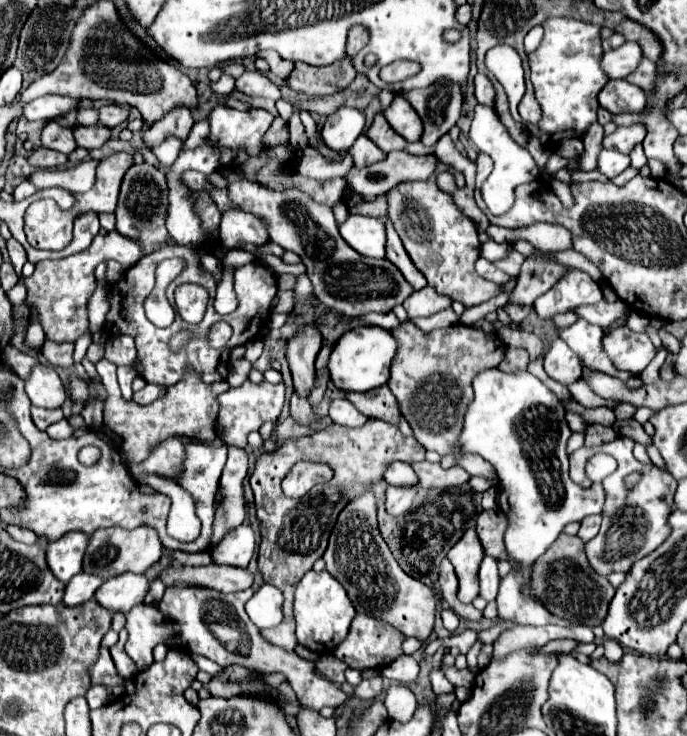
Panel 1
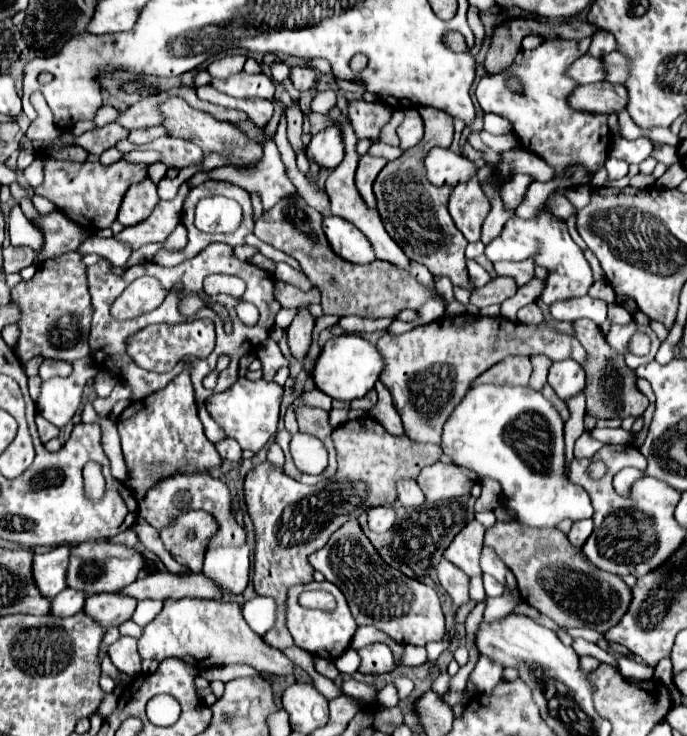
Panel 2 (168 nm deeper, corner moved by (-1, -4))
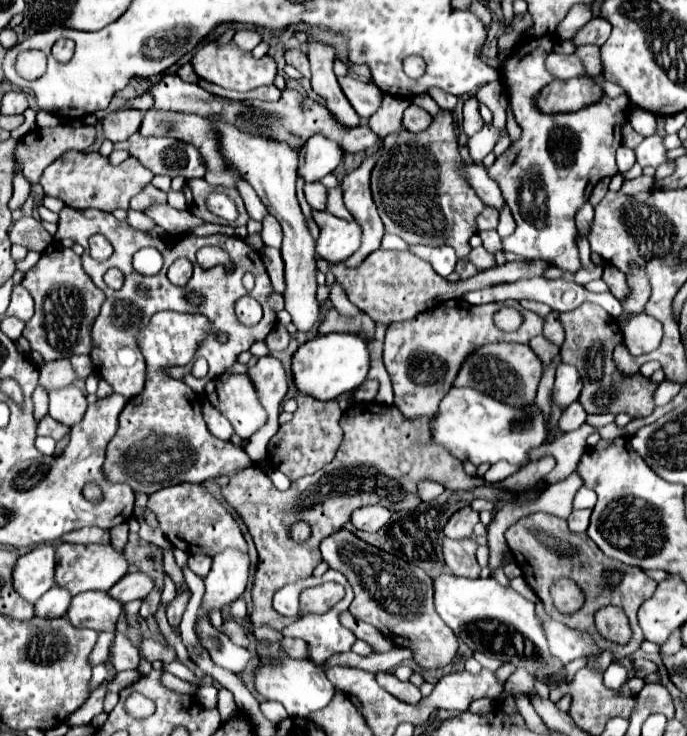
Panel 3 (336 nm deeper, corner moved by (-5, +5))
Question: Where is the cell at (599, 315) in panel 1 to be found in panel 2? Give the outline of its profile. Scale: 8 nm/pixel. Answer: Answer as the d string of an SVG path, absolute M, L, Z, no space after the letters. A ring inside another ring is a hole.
M584 296L584 298L574 298L568 302L554 302L550 306L550 314L556 320L568 320L568 322L588 318L600 326L608 316L608 304L602 300L594 300L590 296Z

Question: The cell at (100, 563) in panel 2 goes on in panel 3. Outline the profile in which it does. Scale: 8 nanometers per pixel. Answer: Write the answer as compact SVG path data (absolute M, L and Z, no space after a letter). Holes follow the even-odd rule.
M58 543L56 545L56 571L54 583L72 595L82 591L108 591L116 581L128 573L128 561L122 553L116 553L112 545L74 545Z

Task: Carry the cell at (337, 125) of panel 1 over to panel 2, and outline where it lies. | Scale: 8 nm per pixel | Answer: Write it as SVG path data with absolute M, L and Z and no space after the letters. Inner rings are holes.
M336 124L320 130L308 144L306 154L322 168L336 168L344 158L344 138Z

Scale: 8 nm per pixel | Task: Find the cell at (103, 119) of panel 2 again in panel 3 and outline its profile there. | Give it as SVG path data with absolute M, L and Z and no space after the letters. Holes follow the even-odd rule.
M144 93L142 97L136 97L136 99L130 99L128 101L128 107L132 107L132 109L140 109L140 111L144 111L144 109L150 109L154 105L154 97L152 97L152 93Z

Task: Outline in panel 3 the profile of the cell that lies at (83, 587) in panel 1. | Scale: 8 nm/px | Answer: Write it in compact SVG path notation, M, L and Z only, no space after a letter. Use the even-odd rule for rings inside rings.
M54 585L52 589L48 589L48 593L44 593L44 595L34 603L36 617L44 617L44 619L64 617L70 599L72 599L70 593L64 593L64 589L58 589L58 587Z

